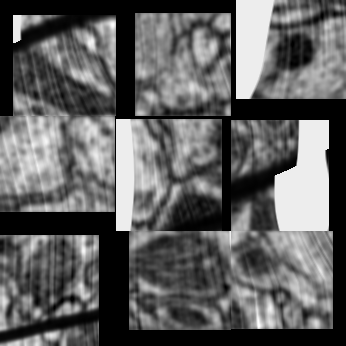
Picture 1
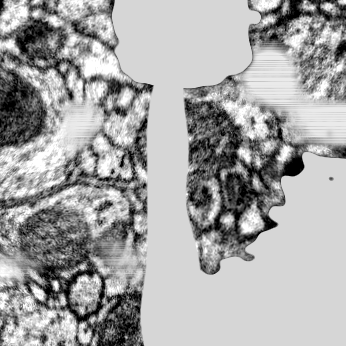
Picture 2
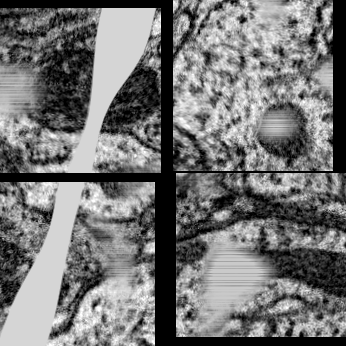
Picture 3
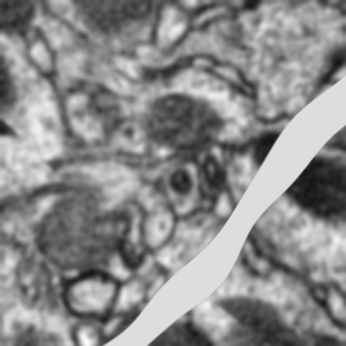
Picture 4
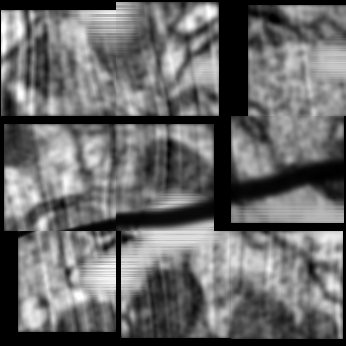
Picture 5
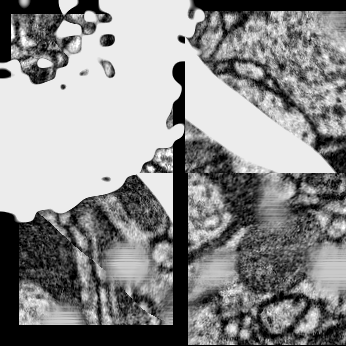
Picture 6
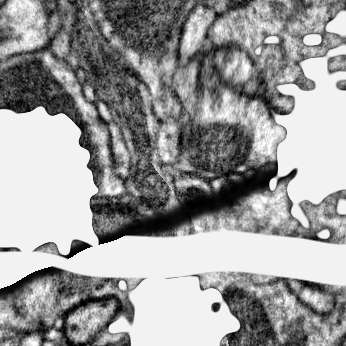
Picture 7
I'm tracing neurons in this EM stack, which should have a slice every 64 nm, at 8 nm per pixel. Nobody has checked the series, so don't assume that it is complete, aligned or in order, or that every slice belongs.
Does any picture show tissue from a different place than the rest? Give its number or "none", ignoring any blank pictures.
3

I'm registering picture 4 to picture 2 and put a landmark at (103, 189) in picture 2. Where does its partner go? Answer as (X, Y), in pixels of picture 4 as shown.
(113, 164)

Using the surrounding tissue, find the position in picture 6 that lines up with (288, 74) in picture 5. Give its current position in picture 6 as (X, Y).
(280, 38)

